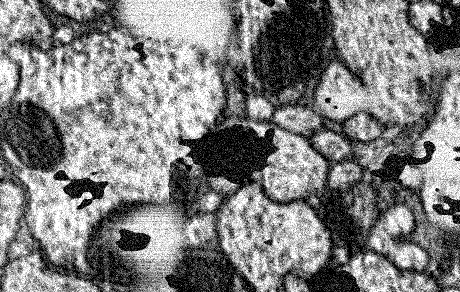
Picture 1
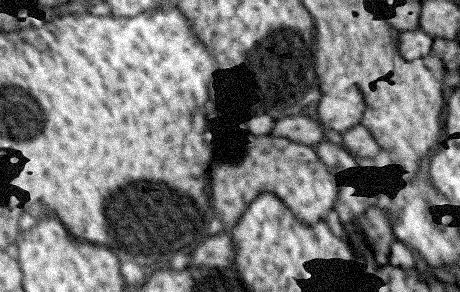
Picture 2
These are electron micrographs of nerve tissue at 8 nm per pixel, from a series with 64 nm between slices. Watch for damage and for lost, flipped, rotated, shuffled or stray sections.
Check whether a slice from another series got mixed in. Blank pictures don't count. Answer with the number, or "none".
none

